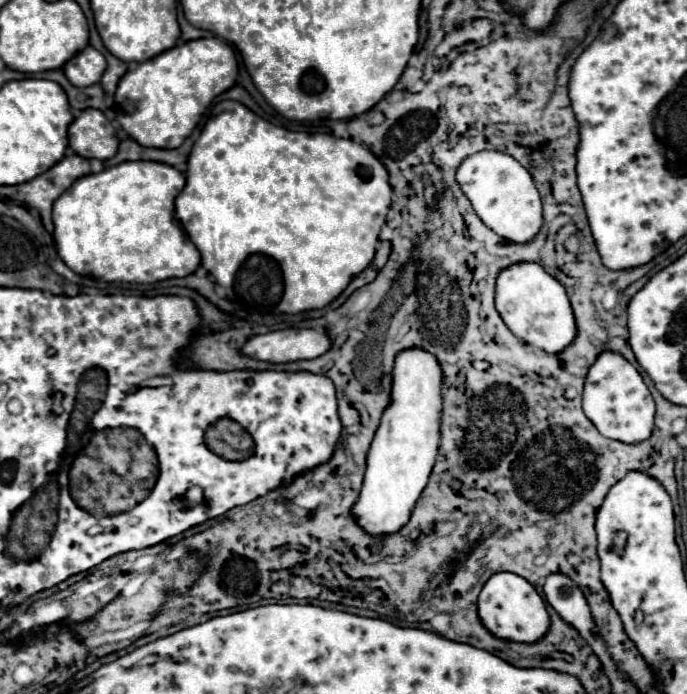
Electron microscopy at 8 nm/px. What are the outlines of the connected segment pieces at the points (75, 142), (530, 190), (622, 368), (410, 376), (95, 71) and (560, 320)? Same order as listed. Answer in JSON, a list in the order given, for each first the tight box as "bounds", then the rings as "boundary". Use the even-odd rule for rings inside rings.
[{"bounds":[69,108,119,158],"boundary":[[[87,108],[69,126],[69,146],[83,158],[113,158],[119,146],[113,124],[95,108]]]},{"bounds":[457,150,543,244],"boundary":[[[499,150],[475,152],[459,164],[457,182],[483,224],[503,236],[507,242],[525,244],[539,232],[543,224],[539,190],[531,174],[513,156]]]},{"bounds":[583,350,655,444],"boundary":[[[603,350],[587,372],[583,390],[583,412],[595,424],[595,428],[611,440],[633,444],[647,440],[653,432],[655,402],[647,384],[633,364],[611,350]]]},{"bounds":[353,348,443,536],"boundary":[[[405,348],[395,356],[391,400],[371,442],[363,488],[353,506],[357,524],[373,536],[393,534],[407,524],[419,494],[427,486],[439,450],[443,378],[441,364],[423,348]]]},{"bounds":[63,46,105,86],"boundary":[[[87,46],[85,50],[81,50],[79,54],[75,54],[65,66],[63,72],[67,76],[67,80],[73,86],[91,86],[97,84],[101,80],[101,74],[105,72],[105,56],[101,52],[97,52],[93,46]]]},{"bounds":[495,262,575,352],"boundary":[[[517,262],[499,272],[495,306],[503,322],[517,338],[545,352],[561,352],[573,340],[575,318],[565,288],[537,262]]]}]

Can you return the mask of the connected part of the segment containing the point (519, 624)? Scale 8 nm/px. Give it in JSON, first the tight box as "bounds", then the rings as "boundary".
{"bounds":[477,572,549,644],"boundary":[[[511,572],[493,574],[483,586],[477,602],[479,620],[487,632],[491,632],[499,640],[511,640],[521,644],[539,642],[549,630],[549,614],[545,600],[537,594],[537,590],[521,576]]]}

